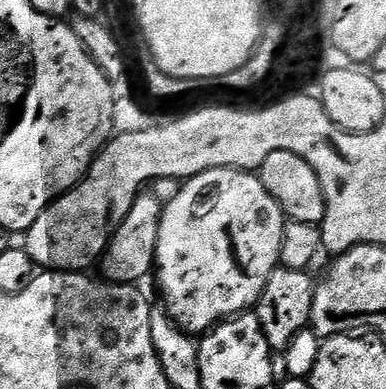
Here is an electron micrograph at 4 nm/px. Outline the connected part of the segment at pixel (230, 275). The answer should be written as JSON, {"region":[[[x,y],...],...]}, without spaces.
{"region":[[[214,167],[208,171],[202,171],[200,175],[195,175],[182,184],[183,187],[170,200],[166,200],[163,216],[161,217],[161,229],[157,233],[157,253],[155,254],[155,267],[157,275],[159,271],[159,287],[163,290],[163,303],[168,315],[172,321],[178,325],[182,331],[188,333],[206,333],[215,326],[216,323],[246,312],[248,309],[254,308],[259,302],[261,293],[265,289],[265,285],[269,281],[269,277],[280,266],[279,254],[281,253],[281,237],[283,236],[283,225],[285,216],[281,205],[277,205],[275,198],[269,193],[269,189],[265,189],[265,185],[259,179],[258,174],[241,171],[238,167]]]}

